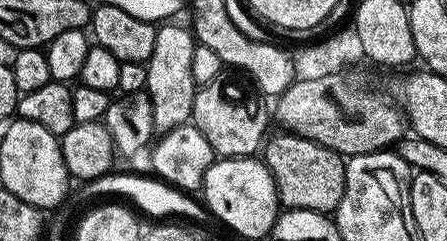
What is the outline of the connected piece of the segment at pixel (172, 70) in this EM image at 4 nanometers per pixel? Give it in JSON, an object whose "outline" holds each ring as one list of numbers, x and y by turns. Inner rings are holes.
{"outline":[[164,24,157,29,154,52,146,64,148,68,146,89,152,105,152,128,156,132,173,130,185,125,191,119,192,97,198,89,198,83,194,81,190,72,194,35,191,29,182,30,178,26,168,25,172,24]]}

